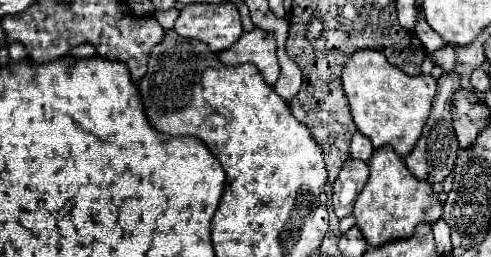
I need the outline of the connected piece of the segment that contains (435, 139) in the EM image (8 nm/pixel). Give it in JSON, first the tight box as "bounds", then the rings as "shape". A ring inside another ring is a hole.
{"bounds":[405,73,459,185],"shape":[[[443,73],[437,81],[437,95],[435,95],[435,101],[433,101],[431,115],[429,115],[425,127],[423,127],[423,133],[421,133],[415,149],[411,151],[411,155],[405,157],[407,169],[417,179],[429,181],[431,185],[445,181],[445,177],[453,171],[453,165],[455,165],[455,159],[457,159],[459,143],[457,143],[455,131],[453,131],[453,117],[451,117],[451,99],[453,99],[455,91],[459,91],[459,75],[457,73]]]}

